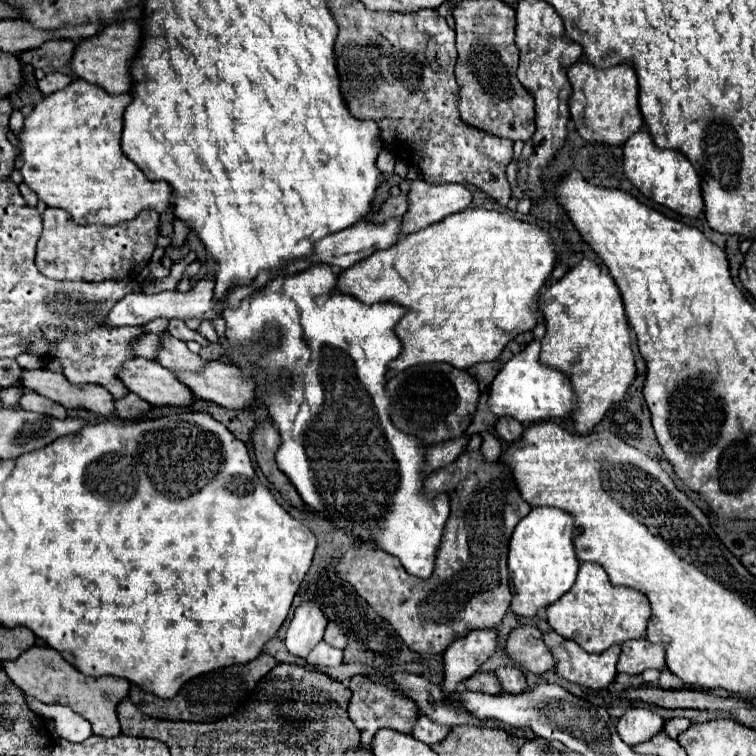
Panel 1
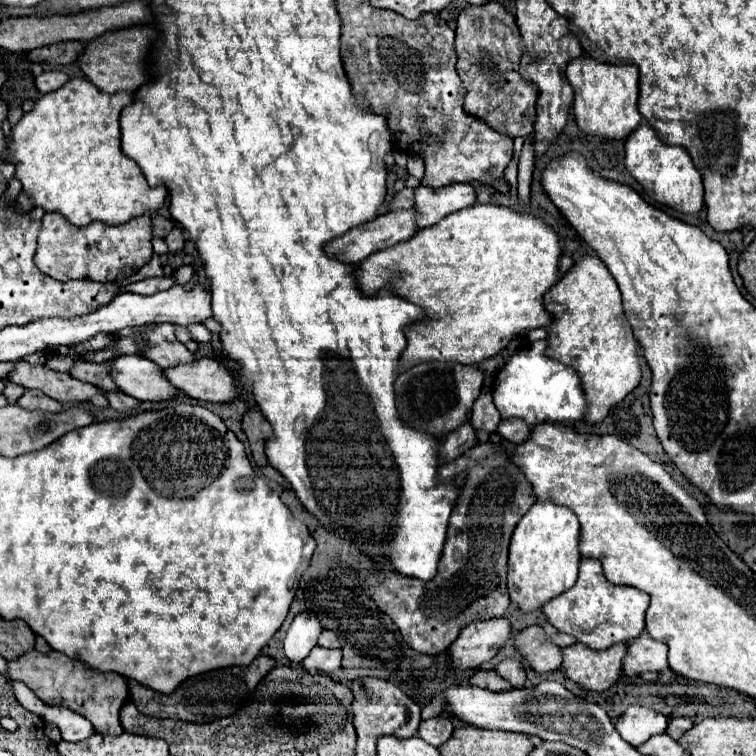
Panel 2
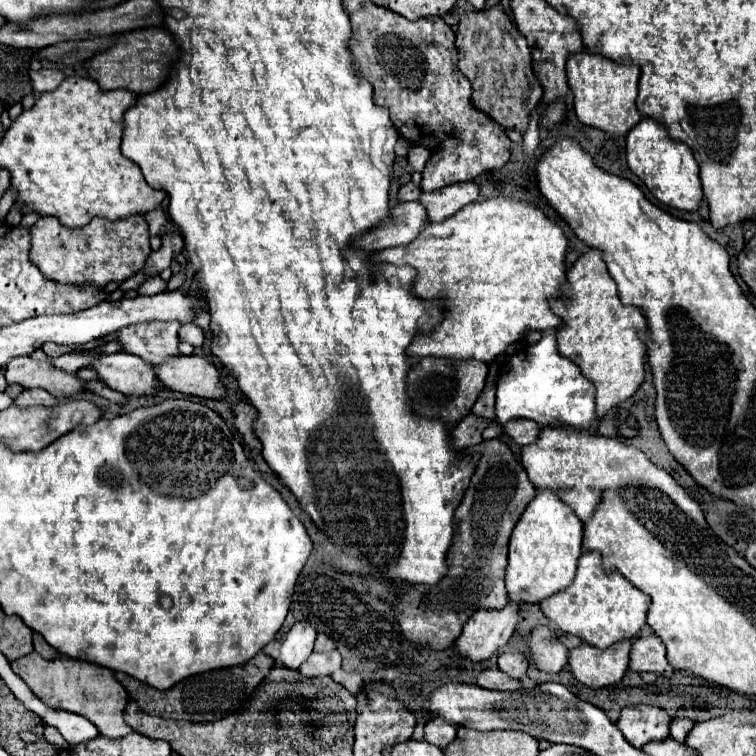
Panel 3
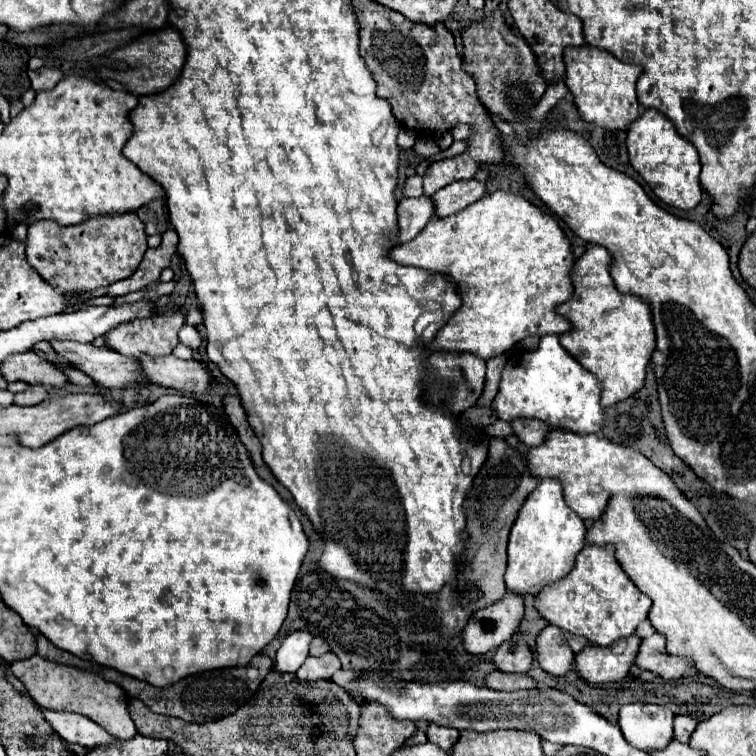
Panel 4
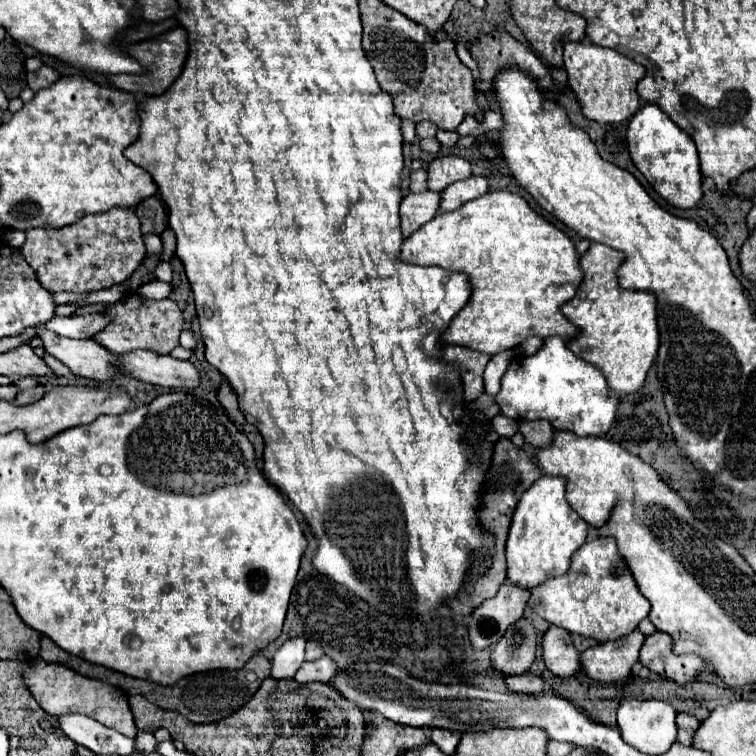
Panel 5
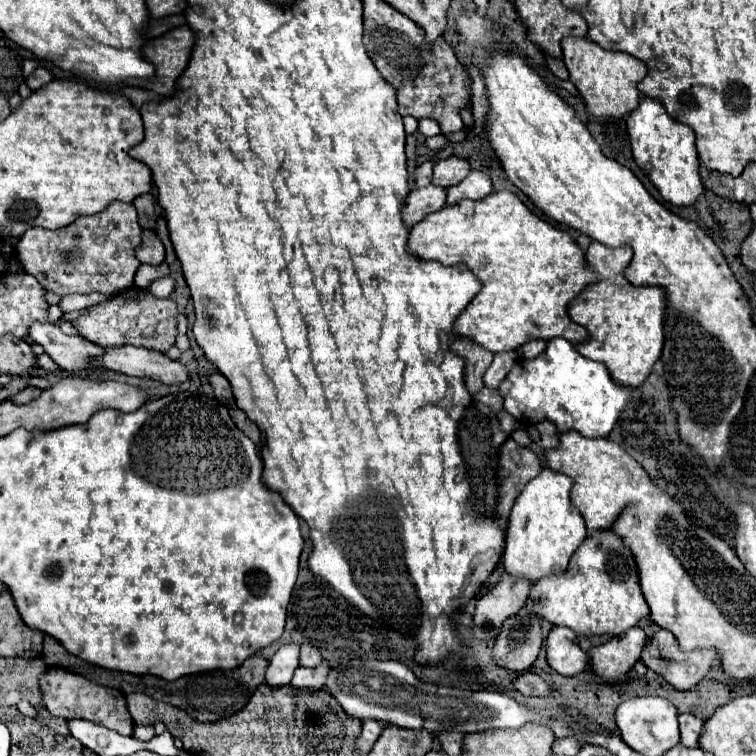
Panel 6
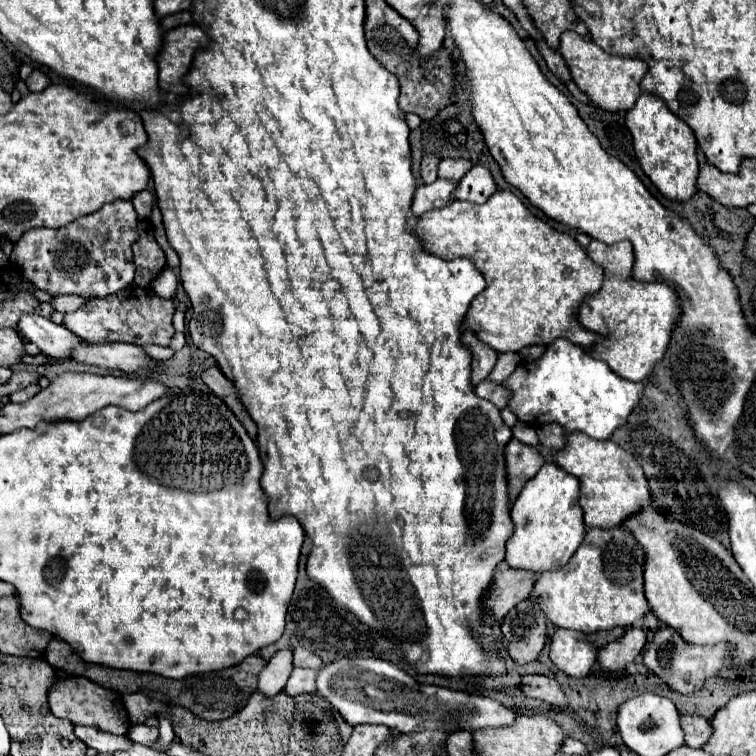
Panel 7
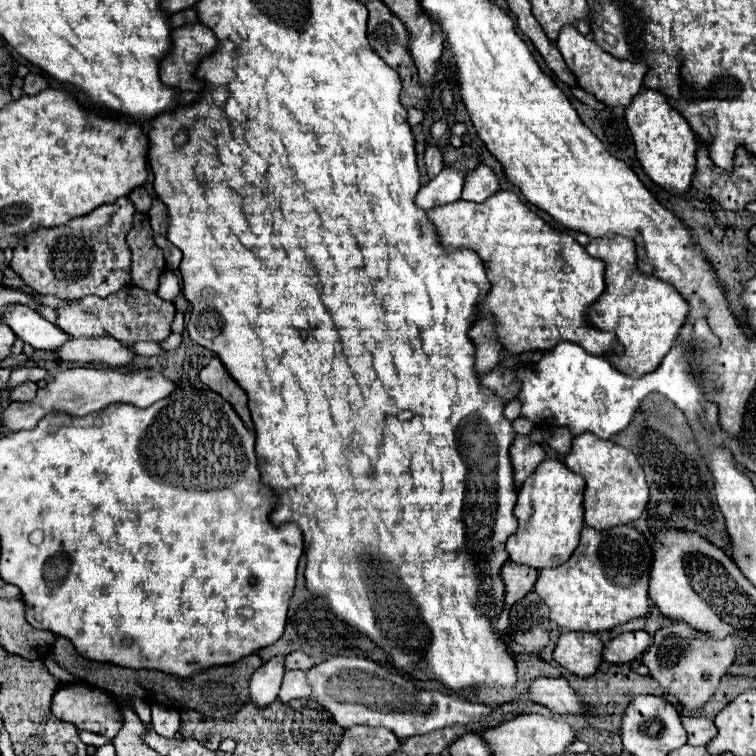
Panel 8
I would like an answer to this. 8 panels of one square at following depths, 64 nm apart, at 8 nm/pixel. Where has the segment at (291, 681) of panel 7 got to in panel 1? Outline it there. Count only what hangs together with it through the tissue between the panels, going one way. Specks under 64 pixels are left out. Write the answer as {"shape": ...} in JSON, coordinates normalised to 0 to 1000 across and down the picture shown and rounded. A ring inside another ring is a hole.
{"shape":[[[426,847],[423,852],[418,852],[410,860],[410,865],[405,868],[405,873],[407,873],[407,878],[421,881],[421,884],[426,884],[426,881],[447,881],[447,878],[452,878],[452,860],[439,857],[439,854],[434,854]]]}

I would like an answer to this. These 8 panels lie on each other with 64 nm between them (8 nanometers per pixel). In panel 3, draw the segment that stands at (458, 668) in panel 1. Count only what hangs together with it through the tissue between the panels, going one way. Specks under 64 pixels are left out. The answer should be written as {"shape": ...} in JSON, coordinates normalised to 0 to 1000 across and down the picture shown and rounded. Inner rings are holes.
{"shape":[[[672,796],[664,807],[632,807],[611,831],[603,860],[622,876],[640,876],[680,839],[685,804]]]}

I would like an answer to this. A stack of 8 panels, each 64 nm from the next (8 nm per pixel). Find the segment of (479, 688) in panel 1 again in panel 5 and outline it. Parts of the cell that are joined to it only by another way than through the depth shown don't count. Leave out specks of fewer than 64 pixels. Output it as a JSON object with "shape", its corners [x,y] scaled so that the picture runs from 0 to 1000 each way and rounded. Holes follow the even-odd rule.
{"shape":[[[688,892],[688,894],[669,894],[667,905],[677,915],[696,915],[696,918],[714,918],[717,915],[717,899],[704,892]]]}

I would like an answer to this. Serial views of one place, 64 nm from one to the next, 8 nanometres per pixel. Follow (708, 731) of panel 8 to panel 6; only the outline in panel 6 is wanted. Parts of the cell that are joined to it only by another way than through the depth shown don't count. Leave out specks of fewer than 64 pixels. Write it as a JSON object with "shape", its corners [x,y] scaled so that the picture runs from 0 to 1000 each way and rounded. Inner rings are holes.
{"shape":[[[899,944],[897,955],[899,955],[899,971],[902,971],[899,981],[913,989],[923,987],[923,974],[929,968],[931,955],[926,950],[921,950],[918,944]]]}

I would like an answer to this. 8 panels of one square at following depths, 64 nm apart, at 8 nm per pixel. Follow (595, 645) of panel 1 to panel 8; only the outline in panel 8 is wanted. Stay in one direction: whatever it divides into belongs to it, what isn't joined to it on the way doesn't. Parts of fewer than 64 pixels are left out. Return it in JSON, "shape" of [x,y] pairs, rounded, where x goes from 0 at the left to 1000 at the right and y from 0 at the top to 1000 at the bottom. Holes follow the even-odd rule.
{"shape":[[[836,693],[807,701],[772,696],[770,712],[751,743],[714,754],[706,783],[728,804],[728,820],[749,833],[796,836],[839,817],[854,815],[857,759],[862,725],[854,709]]]}

